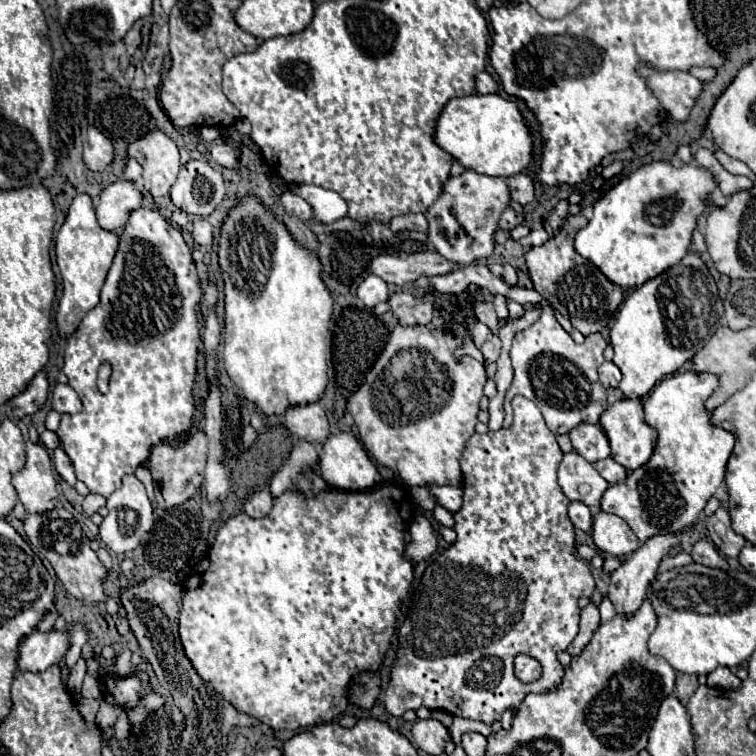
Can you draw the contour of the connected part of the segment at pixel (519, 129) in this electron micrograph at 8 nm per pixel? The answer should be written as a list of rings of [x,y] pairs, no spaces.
[[[474,93],[450,99],[436,121],[434,141],[464,169],[488,173],[490,177],[510,177],[520,173],[528,167],[532,155],[532,137],[516,103],[506,101],[500,95]]]

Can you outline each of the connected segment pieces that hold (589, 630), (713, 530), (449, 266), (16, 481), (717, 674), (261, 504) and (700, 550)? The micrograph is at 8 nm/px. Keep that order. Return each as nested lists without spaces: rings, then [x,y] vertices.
[[[588,603],[584,609],[582,609],[582,617],[580,617],[580,631],[576,635],[576,639],[570,643],[568,647],[568,653],[574,657],[578,655],[584,645],[590,641],[590,637],[594,635],[594,631],[598,629],[600,625],[600,613],[598,613],[598,607],[594,603]]]
[[[718,509],[712,517],[706,517],[706,529],[714,545],[726,555],[726,557],[738,557],[740,549],[744,547],[746,539],[732,531],[730,527],[730,515],[726,509]]]
[[[429,249],[422,253],[388,254],[381,253],[372,259],[370,271],[384,279],[386,283],[406,287],[412,285],[418,277],[432,277],[432,275],[446,275],[456,267],[456,263],[446,261],[442,255]]]
[[[26,441],[26,463],[12,475],[12,485],[28,513],[52,511],[58,493],[52,475],[52,461],[42,445]]]
[[[716,667],[708,675],[708,685],[716,687],[716,689],[738,689],[740,687],[740,679],[728,667]]]
[[[260,489],[244,501],[244,511],[250,517],[264,517],[270,511],[270,507],[272,507],[272,495],[268,489]]]
[[[698,541],[692,549],[692,559],[694,563],[700,563],[700,565],[708,565],[708,567],[714,567],[714,569],[730,569],[726,559],[718,553],[718,549],[708,543],[708,541]]]

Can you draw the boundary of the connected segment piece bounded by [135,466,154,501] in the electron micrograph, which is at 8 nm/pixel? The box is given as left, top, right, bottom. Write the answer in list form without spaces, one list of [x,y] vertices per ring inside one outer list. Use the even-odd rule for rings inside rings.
[[[139,466],[135,471],[135,476],[140,481],[142,481],[150,500],[154,501],[154,486],[152,483],[152,476],[150,474],[150,471],[144,466]]]

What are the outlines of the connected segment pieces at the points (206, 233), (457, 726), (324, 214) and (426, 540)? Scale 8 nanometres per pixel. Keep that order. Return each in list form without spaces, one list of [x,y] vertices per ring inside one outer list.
[[[198,219],[192,223],[192,237],[198,245],[210,245],[212,243],[212,225],[206,219]]]
[[[454,717],[454,723],[450,727],[450,735],[454,739],[454,743],[460,743],[460,735],[462,733],[468,733],[468,731],[476,731],[476,733],[482,733],[482,735],[488,735],[492,729],[490,725],[484,725],[482,721],[472,721],[472,719],[464,719],[464,717]]]
[[[308,183],[292,185],[292,191],[312,205],[316,219],[322,223],[334,223],[348,215],[348,205],[336,191],[322,189],[318,185],[308,185]]]
[[[416,515],[410,525],[412,541],[406,547],[406,555],[412,561],[422,561],[438,549],[438,535],[426,515]]]

